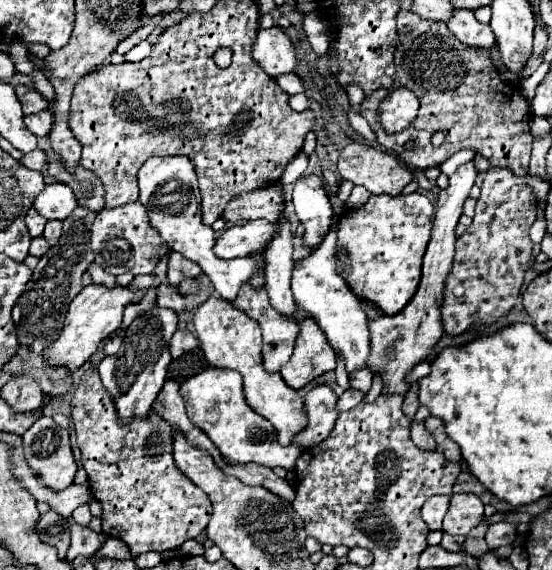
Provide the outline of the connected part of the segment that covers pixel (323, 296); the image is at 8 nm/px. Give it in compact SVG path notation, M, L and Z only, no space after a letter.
M334 213L330 230L325 241L315 249L307 259L301 259L295 263L293 269L293 297L297 307L309 311L313 319L319 323L323 333L327 335L331 347L343 357L347 373L353 373L359 367L367 365L369 357L369 329L367 329L367 317L361 307L361 301L351 293L345 279L339 277L335 271L335 249L337 246L337 225L339 216Z

